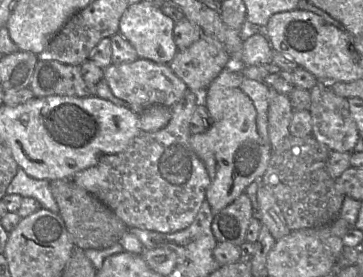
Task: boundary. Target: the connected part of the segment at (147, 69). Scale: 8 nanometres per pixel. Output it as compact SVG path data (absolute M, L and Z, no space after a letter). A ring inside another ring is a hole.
M137 58L135 61L113 64L104 69L103 78L111 92L119 99L131 104L131 110L141 112L150 106L171 107L187 91L187 85L175 75L168 64L158 64L149 59Z

